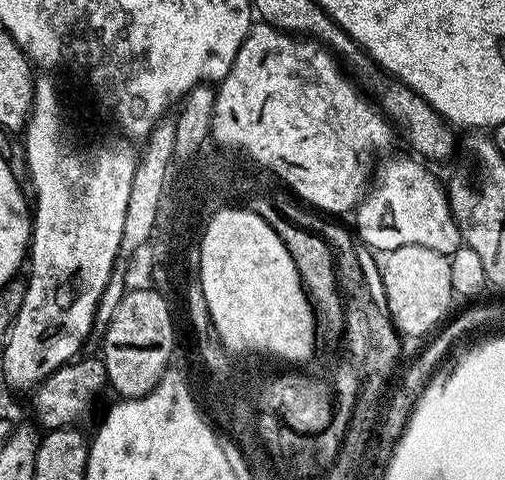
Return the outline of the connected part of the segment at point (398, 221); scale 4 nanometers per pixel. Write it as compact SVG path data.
M390 157L382 166L377 166L376 180L367 188L356 206L357 236L371 251L382 255L391 253L396 247L409 245L428 247L447 255L454 253L463 244L463 239L450 210L447 190L443 182L441 185L422 166L425 164L421 160L410 157Z

